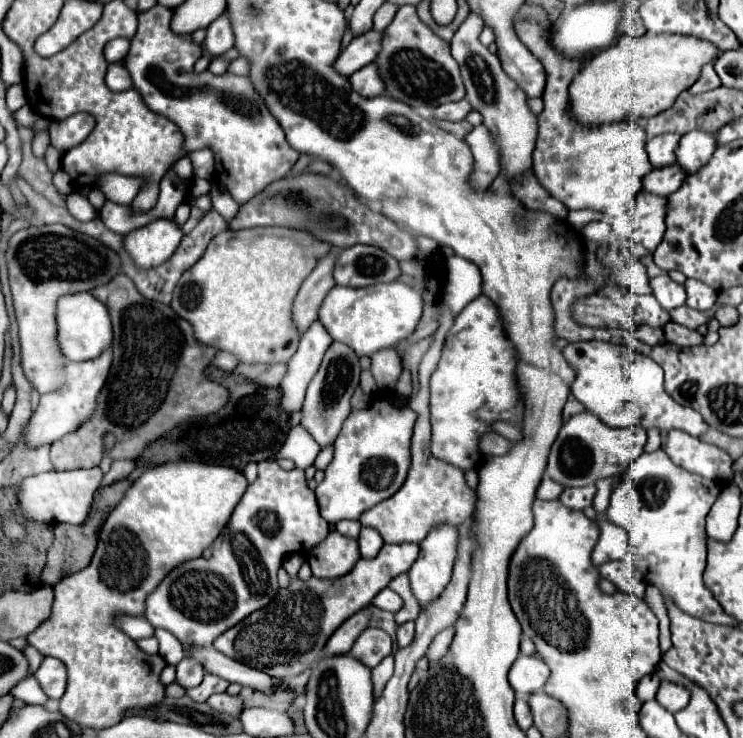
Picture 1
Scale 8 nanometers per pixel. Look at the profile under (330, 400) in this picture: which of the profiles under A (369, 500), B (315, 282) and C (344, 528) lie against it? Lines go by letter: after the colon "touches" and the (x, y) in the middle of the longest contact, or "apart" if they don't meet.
A: touches (341, 427)
B: apart
C: apart

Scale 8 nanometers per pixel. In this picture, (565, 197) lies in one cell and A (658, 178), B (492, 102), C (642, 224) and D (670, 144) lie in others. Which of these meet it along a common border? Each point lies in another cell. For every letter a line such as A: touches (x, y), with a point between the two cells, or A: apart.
A: touches (643, 178)
B: touches (535, 141)
C: touches (634, 200)
D: touches (648, 154)

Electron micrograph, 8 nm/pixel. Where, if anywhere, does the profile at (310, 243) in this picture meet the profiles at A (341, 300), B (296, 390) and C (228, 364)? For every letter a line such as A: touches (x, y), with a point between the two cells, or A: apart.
A: apart
B: touches (296, 349)
C: touches (232, 354)

